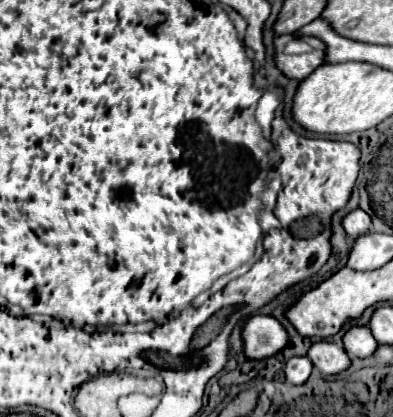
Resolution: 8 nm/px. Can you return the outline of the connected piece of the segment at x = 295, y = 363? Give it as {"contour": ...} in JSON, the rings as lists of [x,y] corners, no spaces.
{"contour":[[[294,356],[286,362],[284,374],[288,384],[304,384],[312,372],[312,362],[306,356]]]}

